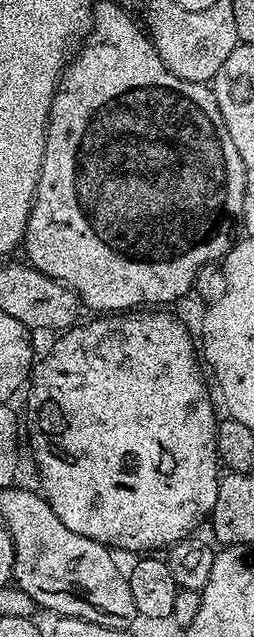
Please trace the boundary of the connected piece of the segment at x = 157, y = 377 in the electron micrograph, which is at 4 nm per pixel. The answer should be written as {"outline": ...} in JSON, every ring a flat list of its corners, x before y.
{"outline":[[112,312,107,316,93,317,96,318,93,322,85,321,73,326,71,330,63,331,57,337,52,351,35,363,30,375,30,385,27,387,29,390,26,434,27,437,28,434,32,437,30,453,38,464,40,490,44,499,50,504,54,516,58,516,58,520,62,520,62,524,66,524,70,532,78,532,78,536,101,542,116,552,160,552,160,549,163,551,165,548,171,548,183,538,195,535,199,531,196,529,199,528,200,521,203,518,205,521,211,515,222,477,216,453,218,417,216,418,215,412,212,411,212,398,208,395,208,386,204,383,203,376,200,375,202,362,198,357,198,346,194,341,193,331,191,334,172,314,156,313,160,312]]}

